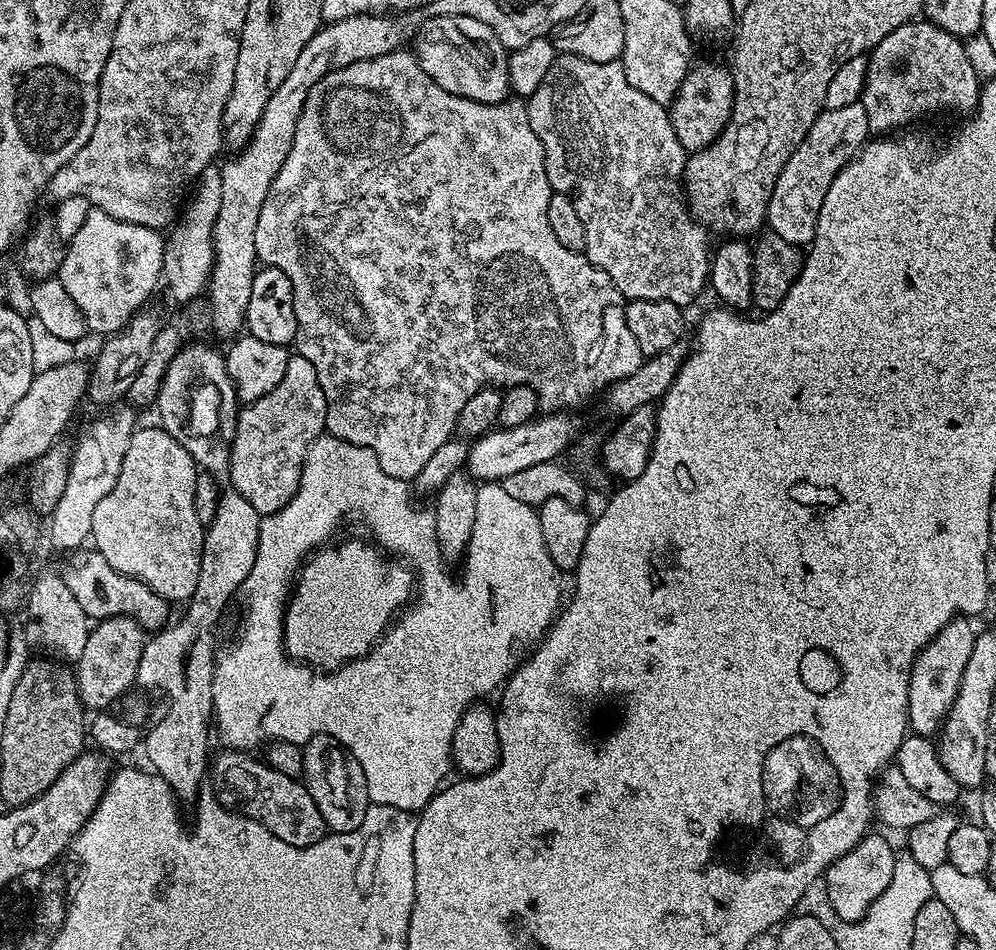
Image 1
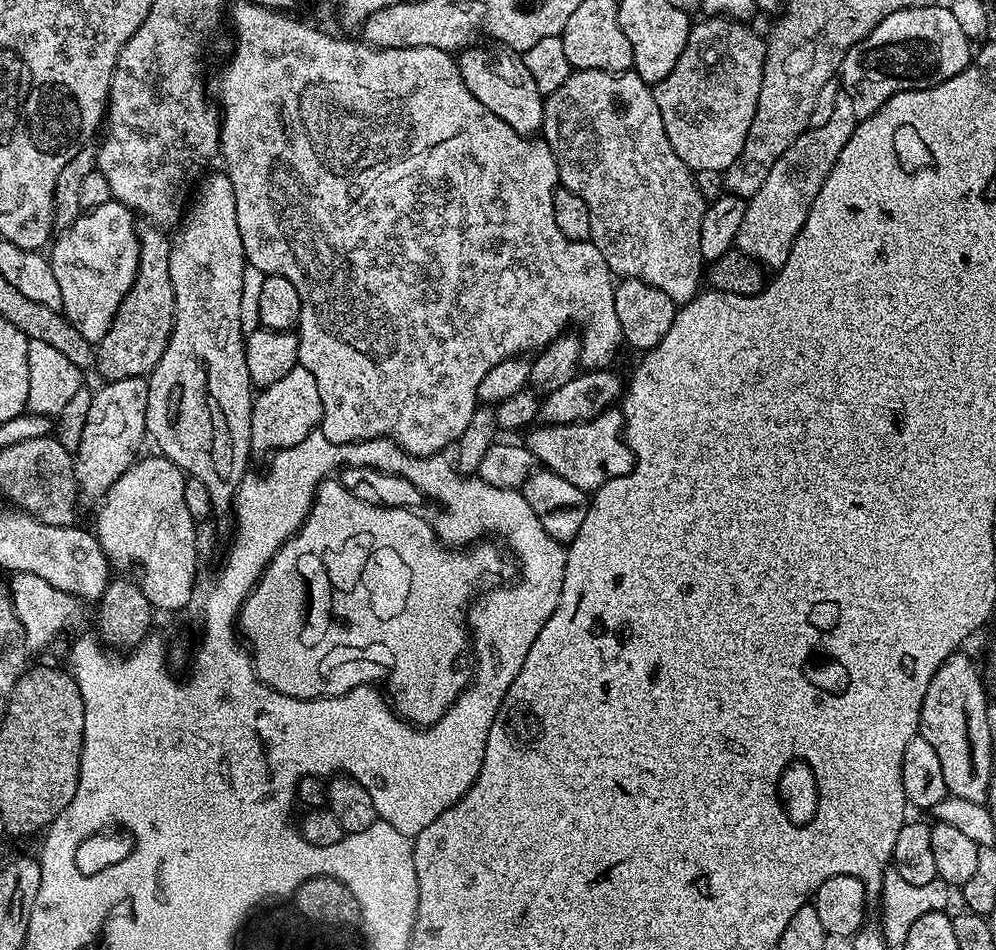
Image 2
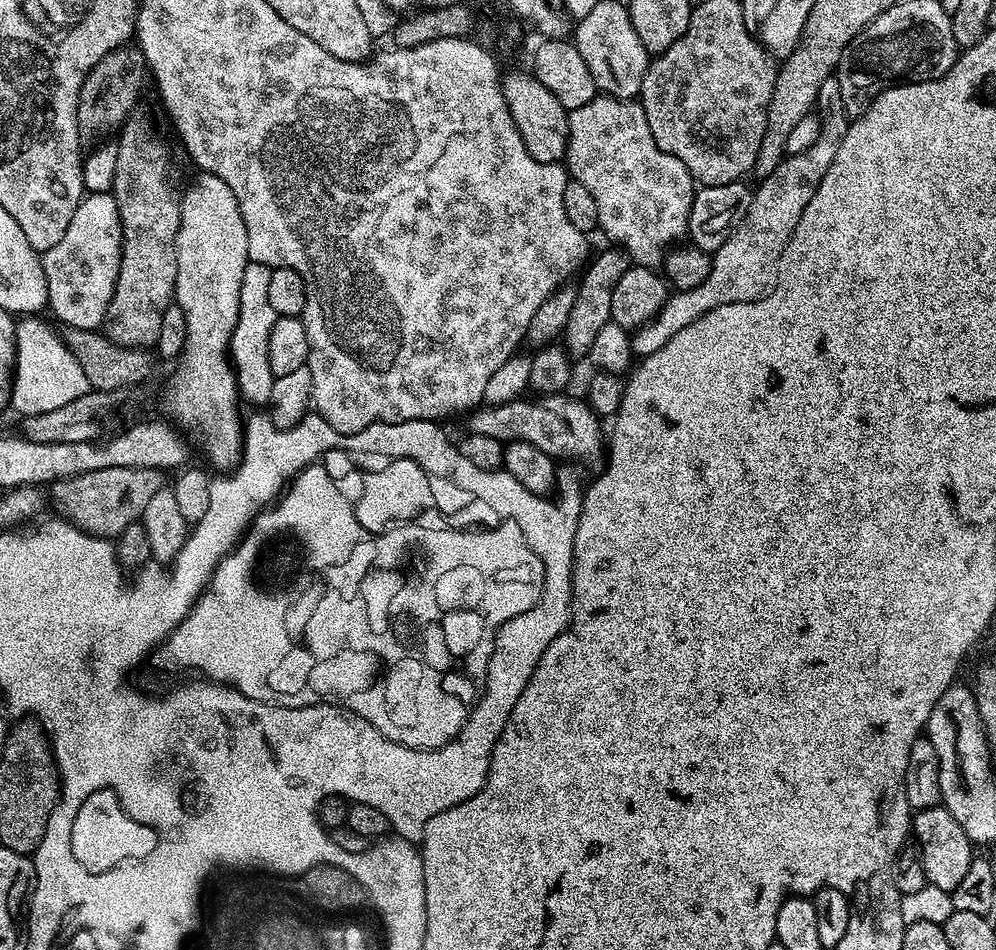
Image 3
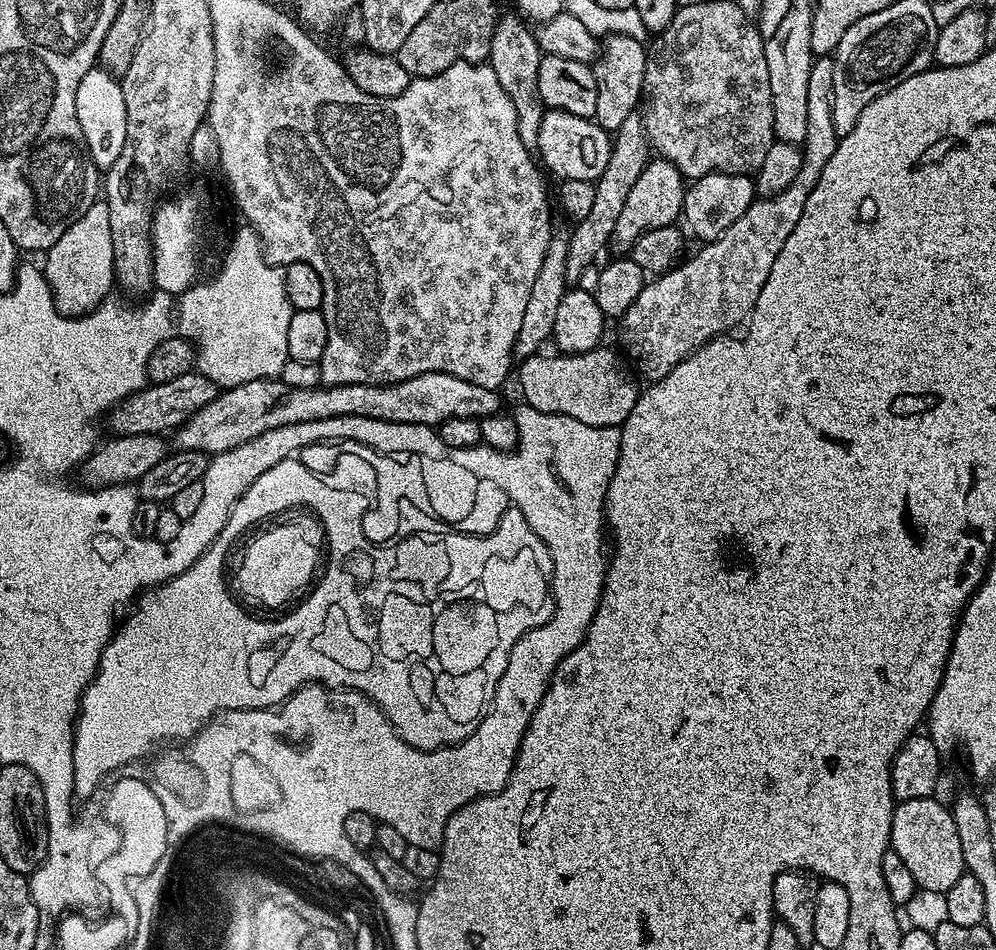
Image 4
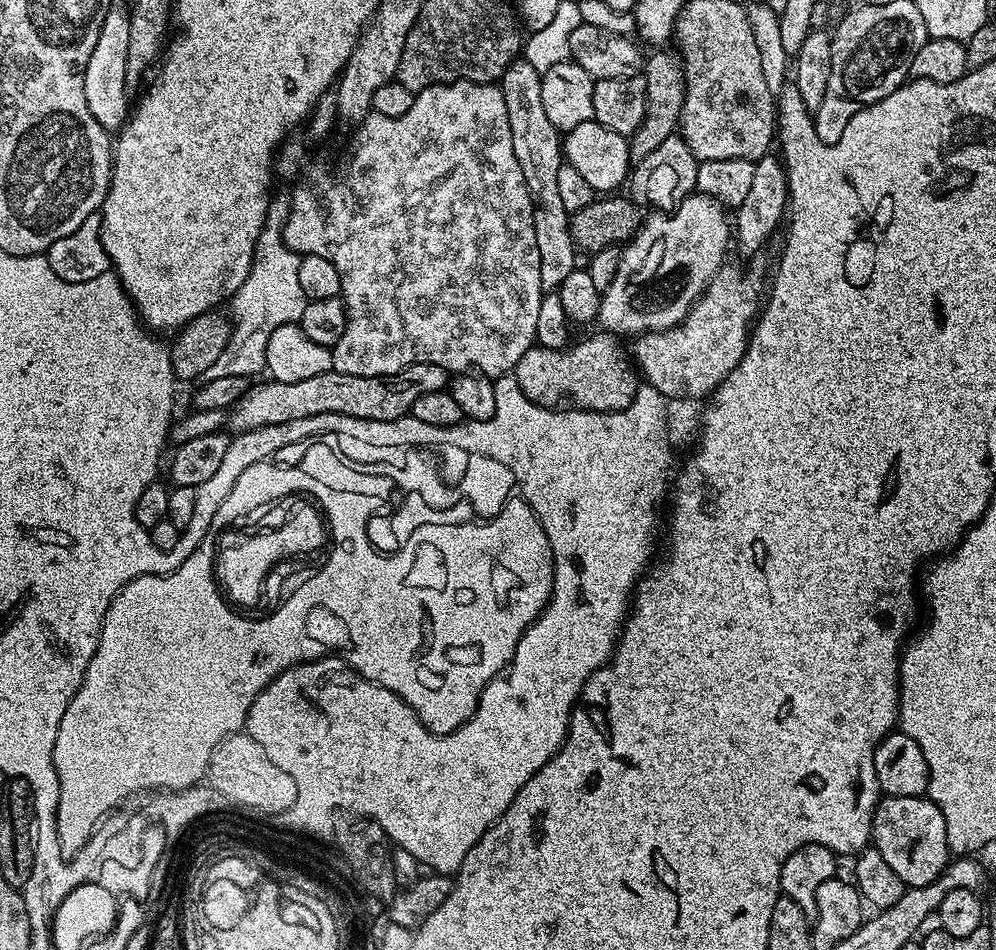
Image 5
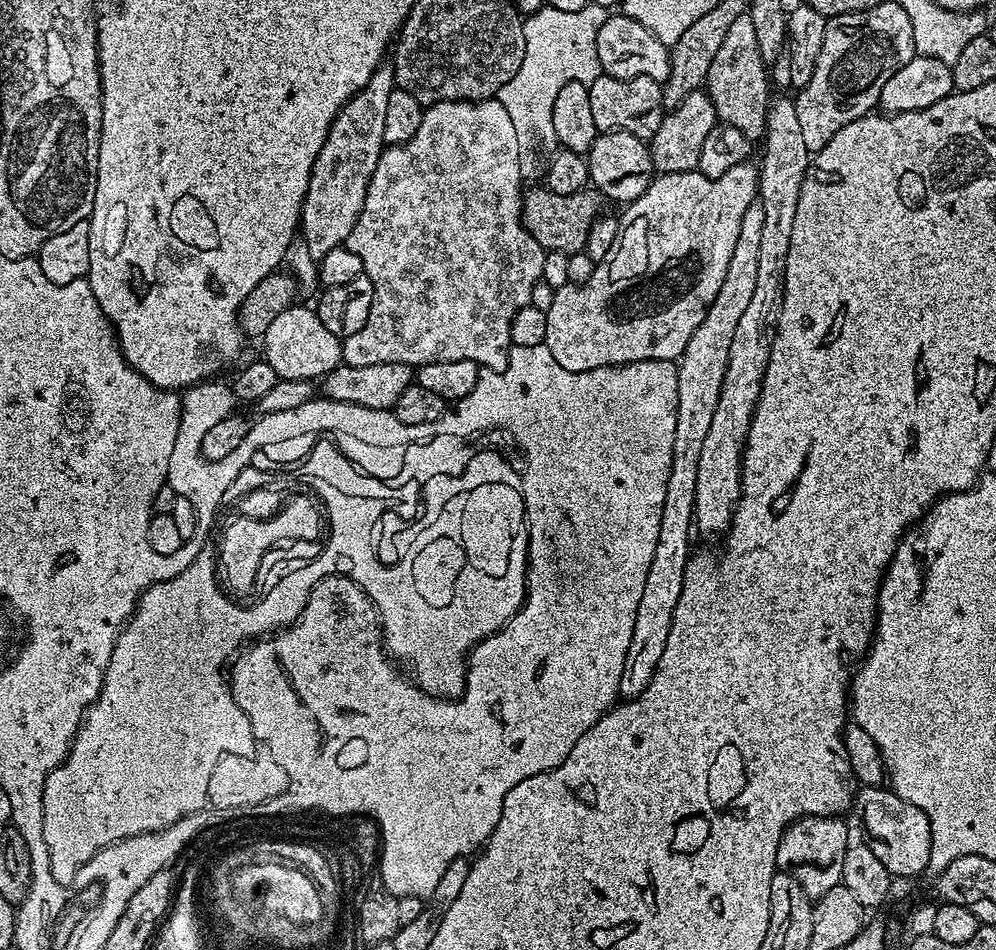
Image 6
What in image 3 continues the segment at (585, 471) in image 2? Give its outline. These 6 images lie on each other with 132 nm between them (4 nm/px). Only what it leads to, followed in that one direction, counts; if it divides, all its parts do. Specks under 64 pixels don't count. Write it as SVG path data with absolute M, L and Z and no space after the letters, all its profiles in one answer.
M568 395L532 398L536 400L521 398L504 405L477 407L467 413L467 431L471 434L486 434L486 438L501 442L525 440L530 442L530 446L538 446L542 454L551 456L557 462L581 460L584 464L592 464L606 452L606 436L600 433L601 417L583 399L575 400Z

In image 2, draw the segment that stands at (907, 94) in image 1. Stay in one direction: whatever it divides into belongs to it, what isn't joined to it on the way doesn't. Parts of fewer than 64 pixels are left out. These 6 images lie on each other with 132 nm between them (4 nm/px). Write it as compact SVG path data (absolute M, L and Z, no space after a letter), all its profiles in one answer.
M934 2L930 6L898 10L882 18L882 22L878 22L878 26L870 30L870 34L864 41L848 51L846 58L840 64L838 79L843 91L850 94L850 102L854 102L857 121L862 121L870 118L870 114L874 114L887 100L894 98L894 94L915 88L933 88L954 78L954 74L962 71L972 59L974 48L971 46L973 45L970 39L958 26L951 7L939 8L939 3Z

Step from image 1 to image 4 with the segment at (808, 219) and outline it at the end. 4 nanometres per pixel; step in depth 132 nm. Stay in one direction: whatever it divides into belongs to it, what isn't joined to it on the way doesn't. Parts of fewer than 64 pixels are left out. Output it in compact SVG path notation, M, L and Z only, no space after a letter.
M831 55L815 57L803 85L806 90L806 114L802 117L804 161L802 170L798 170L798 178L794 178L794 182L790 182L790 186L786 186L786 190L778 194L753 200L746 214L742 214L742 218L738 218L738 222L734 222L734 226L730 226L717 240L707 241L688 261L685 259L669 268L667 272L649 279L645 283L642 294L634 298L634 306L630 306L626 314L619 316L623 355L641 377L645 376L645 381L655 382L666 378L666 374L670 374L674 366L681 364L702 345L736 330L732 328L739 329L752 315L752 308L758 302L758 294L762 294L762 286L766 286L766 278L770 278L774 258L778 258L778 250L782 250L782 242L786 242L786 238L790 238L790 233L794 231L794 226L798 226L798 218L802 218L802 210L806 210L806 198L810 190L814 190L822 170L826 170L826 162L834 158L834 150L840 145L842 139L834 130L833 57Z

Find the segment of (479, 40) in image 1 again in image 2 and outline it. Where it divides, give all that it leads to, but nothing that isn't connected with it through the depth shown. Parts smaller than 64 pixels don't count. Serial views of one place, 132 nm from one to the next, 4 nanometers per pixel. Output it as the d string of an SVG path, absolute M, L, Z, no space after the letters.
M495 42L480 43L484 44L465 47L458 56L460 77L466 82L470 94L474 94L490 114L498 114L498 118L520 136L531 137L539 133L544 127L544 96L538 86L534 86L534 78L530 70L526 70L523 55Z

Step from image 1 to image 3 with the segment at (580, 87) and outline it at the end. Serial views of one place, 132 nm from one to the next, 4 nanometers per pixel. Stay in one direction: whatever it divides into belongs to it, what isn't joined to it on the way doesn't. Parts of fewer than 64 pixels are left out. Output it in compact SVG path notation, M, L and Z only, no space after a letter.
M598 94L586 106L568 112L568 150L566 171L571 179L582 182L598 205L598 228L609 236L611 243L622 246L629 261L642 268L659 269L669 248L688 236L690 206L696 188L690 170L654 142L646 114L636 100L616 100Z

